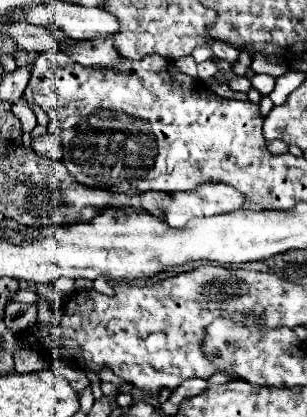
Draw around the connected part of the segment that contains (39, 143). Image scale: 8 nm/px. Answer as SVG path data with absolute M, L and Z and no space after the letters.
M44 134L40 138L34 138L32 148L38 156L50 158L50 160L62 160L62 140L58 136Z

